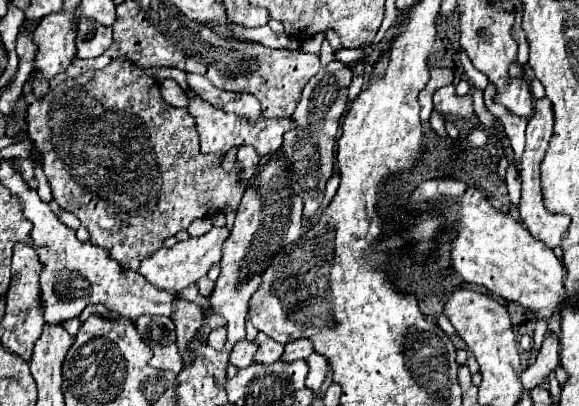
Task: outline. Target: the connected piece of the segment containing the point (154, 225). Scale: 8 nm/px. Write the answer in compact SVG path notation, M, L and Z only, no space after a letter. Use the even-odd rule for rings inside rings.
M118 58L102 70L66 78L42 98L34 96L32 80L26 82L30 138L42 150L44 174L52 186L52 194L66 212L78 216L90 232L90 242L106 248L122 270L138 270L144 258L160 250L166 238L186 230L192 220L210 218L226 210L226 206L238 208L244 194L244 184L238 182L238 162L232 172L226 172L220 164L222 158L202 154L198 150L194 118L186 108L170 106L160 94L160 82L148 76L144 68L134 66L132 60L122 62Z

